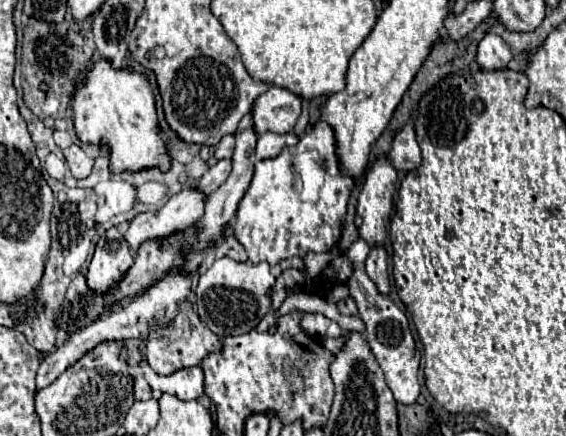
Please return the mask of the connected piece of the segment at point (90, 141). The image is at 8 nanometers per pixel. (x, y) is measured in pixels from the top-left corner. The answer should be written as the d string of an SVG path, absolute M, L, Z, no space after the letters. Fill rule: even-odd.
M99 59L93 63L91 71L81 75L81 85L75 87L71 107L79 139L85 145L107 145L115 173L145 167L169 169L171 157L167 155L165 141L157 133L155 97L145 75L133 75L129 69L113 69L109 61Z

